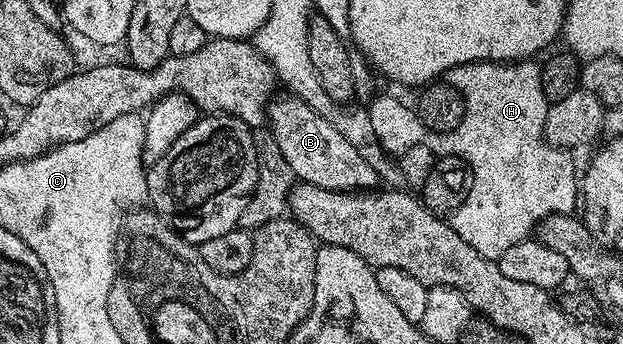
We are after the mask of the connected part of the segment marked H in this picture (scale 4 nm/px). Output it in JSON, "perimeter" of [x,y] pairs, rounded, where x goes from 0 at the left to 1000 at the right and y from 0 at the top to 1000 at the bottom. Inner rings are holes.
{"perimeter":[[[839,174],[836,180],[753,180],[751,186],[738,186],[732,198],[726,198],[713,221],[726,256],[732,256],[745,279],[748,294],[748,334],[745,349],[726,384],[717,390],[692,387],[690,424],[698,436],[698,451],[714,453],[724,448],[734,459],[742,459],[758,488],[761,520],[758,523],[758,558],[751,558],[751,581],[745,581],[745,593],[738,593],[738,605],[732,605],[727,622],[721,625],[719,642],[726,666],[732,674],[732,686],[738,686],[738,698],[758,709],[758,721],[764,721],[764,733],[770,733],[770,744],[798,756],[809,733],[815,733],[822,698],[844,698],[859,677],[865,645],[870,645],[880,628],[888,622],[915,622],[917,613],[929,596],[931,587],[931,517],[921,506],[921,471],[915,462],[917,451],[910,439],[902,436],[896,424],[888,424],[876,404],[873,384],[873,349],[880,349],[880,326],[883,323],[883,297],[873,279],[873,244],[870,241],[870,195],[862,177]]]}

